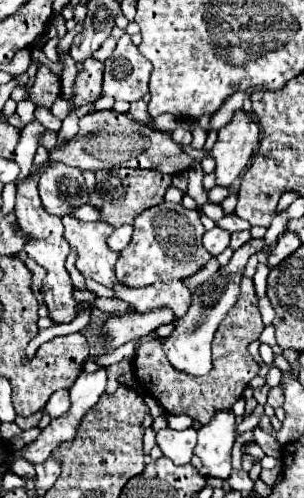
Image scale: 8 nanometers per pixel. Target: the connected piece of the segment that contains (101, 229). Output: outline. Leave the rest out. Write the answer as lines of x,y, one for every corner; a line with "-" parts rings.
72,217
64,219
64,237
78,251
76,267
84,277
90,277
104,287
114,287
120,281
114,275
114,263
118,259
118,253
110,251
106,245
106,239
114,231
114,227
108,227
106,223
94,221
84,223

